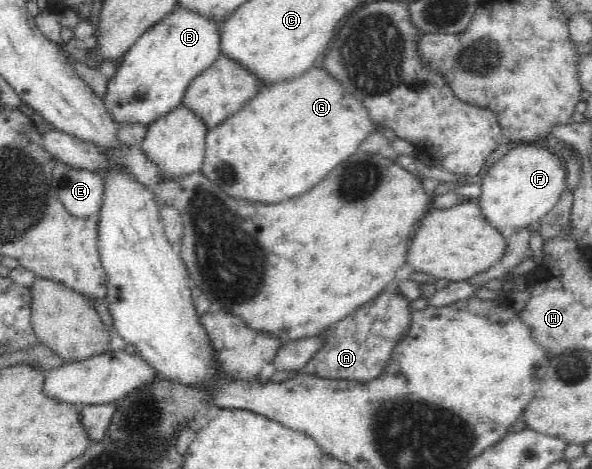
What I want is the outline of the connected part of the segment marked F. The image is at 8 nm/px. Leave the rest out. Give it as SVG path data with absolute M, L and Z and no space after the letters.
M520 143L517 148L508 150L495 166L489 167L487 173L479 180L479 184L481 195L477 198L477 204L485 221L504 234L514 233L539 223L554 209L565 190L565 162L559 159L557 153L553 153L553 149L549 150L543 144Z

